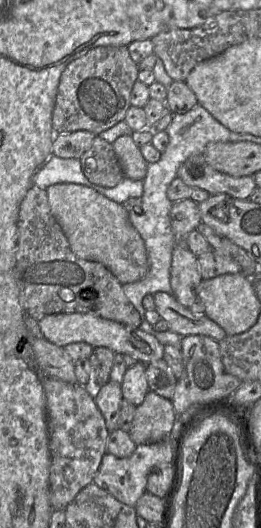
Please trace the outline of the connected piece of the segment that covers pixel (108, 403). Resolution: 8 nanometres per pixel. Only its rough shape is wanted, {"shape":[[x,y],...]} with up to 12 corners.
{"shape":[[110,380],[92,388],[108,431],[119,429],[123,400],[120,384]]}

